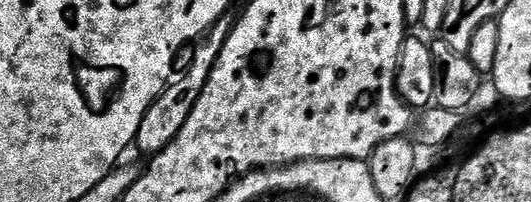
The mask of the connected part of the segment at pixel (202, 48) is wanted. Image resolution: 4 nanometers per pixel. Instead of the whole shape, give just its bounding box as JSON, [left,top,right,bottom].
[135,17,233,157]

